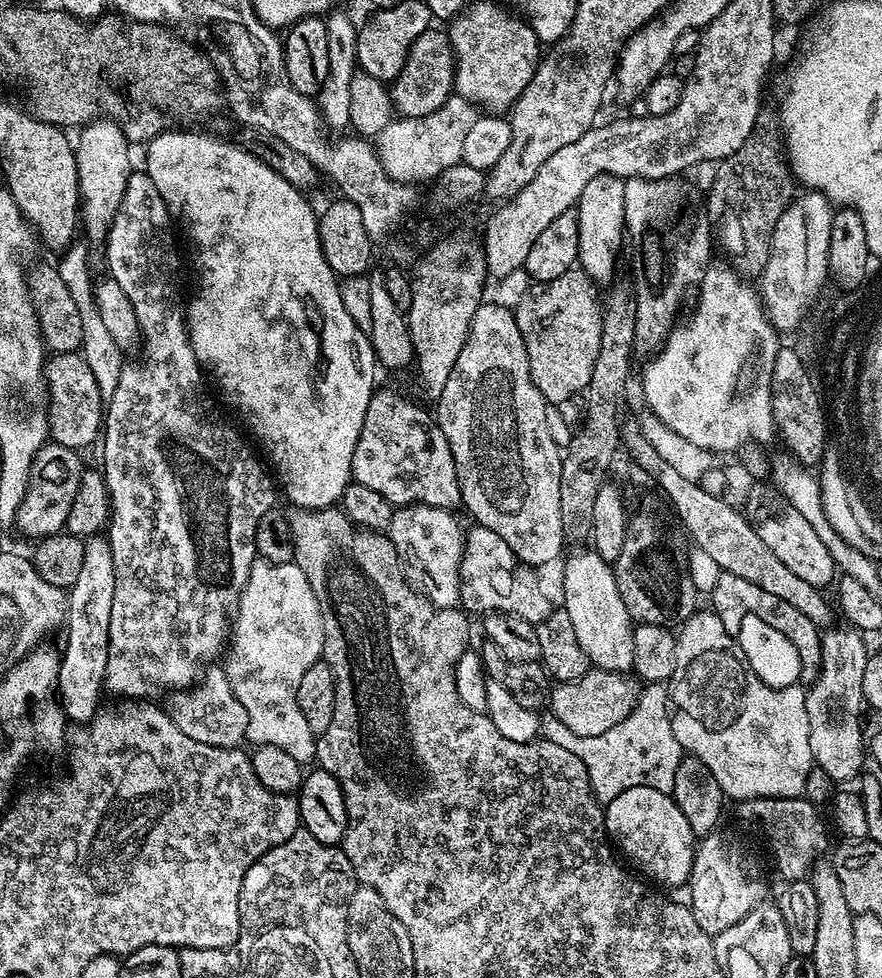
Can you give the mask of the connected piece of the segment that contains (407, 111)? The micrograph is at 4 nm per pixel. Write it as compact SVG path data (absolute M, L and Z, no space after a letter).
M428 27L424 33L414 39L409 48L405 65L395 80L391 81L390 91L392 107L401 117L418 118L426 114L434 114L438 106L442 106L453 95L456 82L456 55L447 31Z

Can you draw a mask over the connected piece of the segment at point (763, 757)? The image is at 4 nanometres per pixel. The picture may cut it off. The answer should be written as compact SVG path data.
M697 610L679 625L674 674L670 681L670 715L674 738L687 755L697 756L718 778L725 797L733 801L763 796L803 797L806 774L813 768L810 754L810 714L806 714L807 691L800 686L772 689L758 678L742 652L737 637L722 626L715 611Z

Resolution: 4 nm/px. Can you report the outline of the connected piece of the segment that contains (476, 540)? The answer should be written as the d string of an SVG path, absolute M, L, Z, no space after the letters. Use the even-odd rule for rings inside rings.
M476 524L467 529L464 537L464 553L460 563L460 582L465 593L476 599L476 604L488 612L509 612L518 614L518 618L526 618L526 622L538 625L554 611L554 604L548 601L546 593L540 589L540 580L536 577L537 569L522 566L520 560L486 526Z

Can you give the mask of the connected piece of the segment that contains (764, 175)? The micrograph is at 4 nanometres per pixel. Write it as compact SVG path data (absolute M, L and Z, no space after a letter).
M761 107L758 118L754 122L754 130L750 130L750 138L742 142L742 147L734 150L730 158L719 161L715 165L716 173L712 176L712 189L708 192L708 209L706 215L714 226L714 244L717 249L724 251L723 259L745 278L759 277L766 262L770 258L774 226L778 226L778 218L794 199L792 184L794 177L792 166L786 159L780 113L775 107Z

